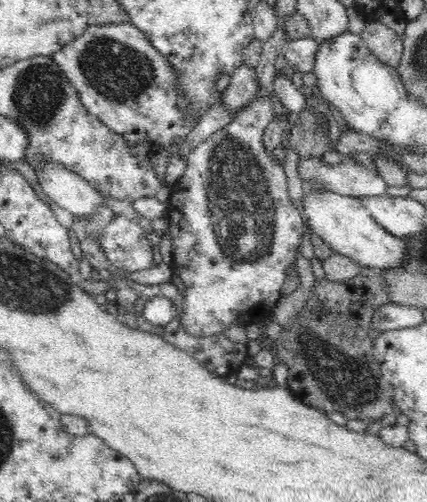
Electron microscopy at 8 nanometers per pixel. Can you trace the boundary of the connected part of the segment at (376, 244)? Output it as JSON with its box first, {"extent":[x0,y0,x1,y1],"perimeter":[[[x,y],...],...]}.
{"extent":[302,190,410,270],"perimeter":[[[307,190],[302,206],[302,220],[308,220],[306,225],[312,234],[316,233],[332,247],[332,251],[354,260],[361,267],[389,270],[401,268],[406,260],[410,260],[410,252],[404,239],[390,234],[380,226],[359,198],[341,195],[331,190]]]}

